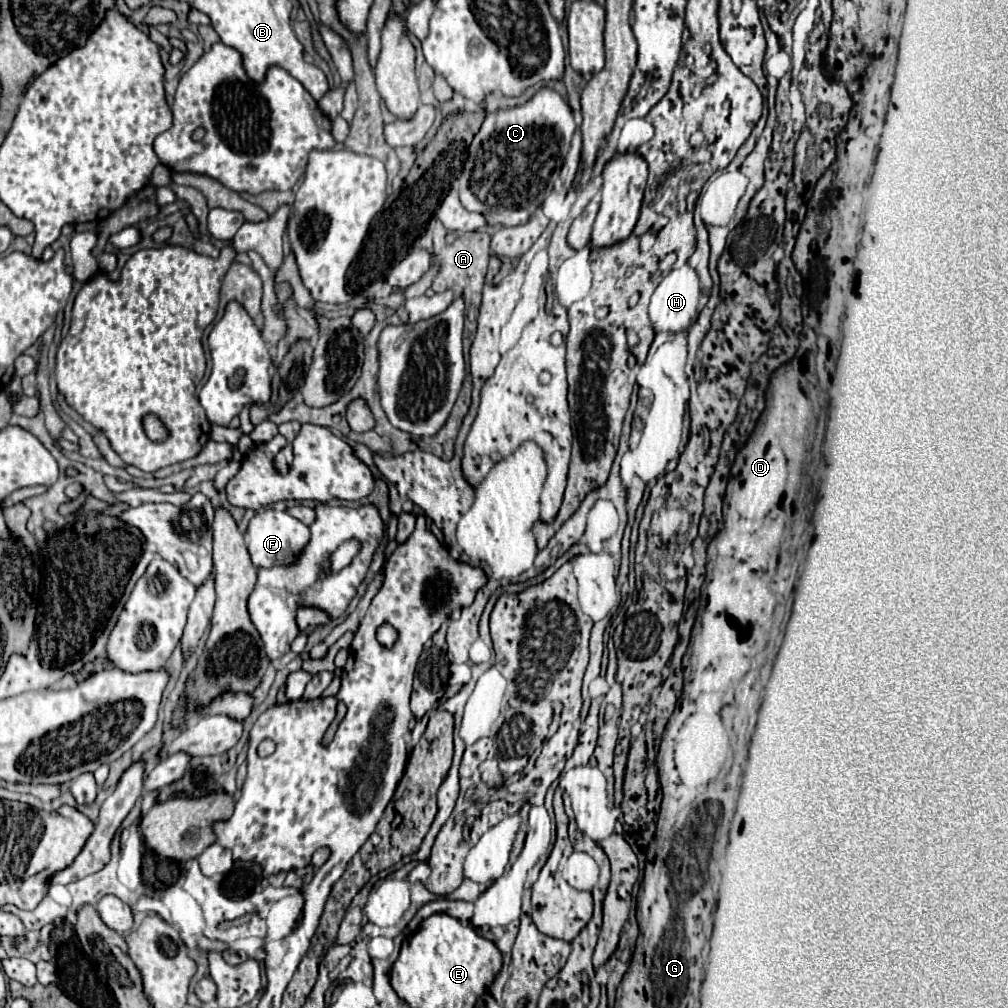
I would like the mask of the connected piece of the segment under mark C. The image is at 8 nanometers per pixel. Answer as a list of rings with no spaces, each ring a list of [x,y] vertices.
[[[548,87],[540,89],[526,105],[488,115],[482,123],[482,129],[476,133],[476,137],[470,145],[468,161],[472,161],[472,163],[464,163],[464,169],[460,175],[462,205],[468,211],[482,213],[488,219],[488,225],[510,227],[510,225],[526,223],[528,217],[552,193],[554,181],[558,179],[560,167],[570,149],[574,129],[576,129],[576,123],[574,123],[568,103],[556,91],[552,91]]]

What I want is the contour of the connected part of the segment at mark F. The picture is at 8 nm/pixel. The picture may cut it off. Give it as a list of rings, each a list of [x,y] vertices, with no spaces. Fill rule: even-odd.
[[[266,509],[264,513],[256,513],[254,519],[248,525],[248,531],[244,535],[248,553],[252,557],[254,567],[274,567],[274,565],[292,565],[296,557],[304,551],[306,543],[310,541],[310,529],[292,517],[286,511],[276,511],[276,509]]]

